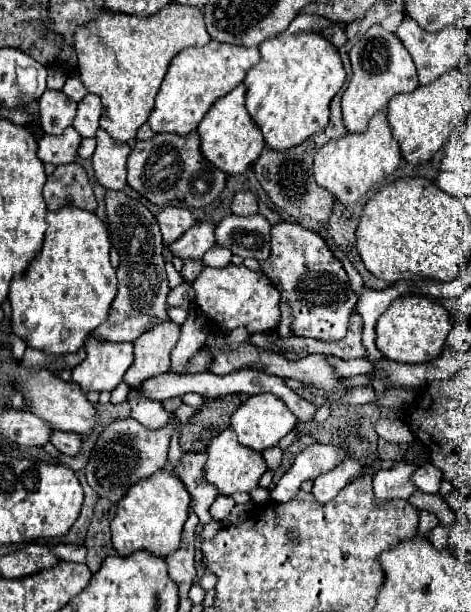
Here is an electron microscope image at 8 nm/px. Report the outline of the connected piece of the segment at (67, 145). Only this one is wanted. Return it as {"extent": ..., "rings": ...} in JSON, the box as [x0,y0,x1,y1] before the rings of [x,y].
{"extent":[37,128,83,166],"rings":[[[67,128],[63,134],[59,136],[43,136],[39,140],[39,150],[37,156],[41,162],[51,162],[55,166],[59,164],[67,164],[67,162],[75,162],[77,160],[77,152],[81,146],[83,136],[79,136],[79,132],[75,132],[75,128]]]}

